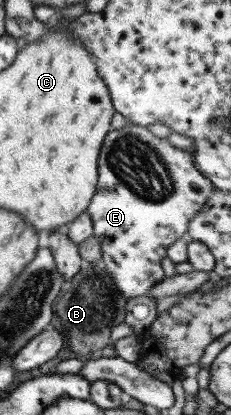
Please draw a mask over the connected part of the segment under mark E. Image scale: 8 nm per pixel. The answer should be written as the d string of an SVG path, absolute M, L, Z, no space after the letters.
M127 123L119 129L110 129L100 146L97 163L97 183L94 195L85 210L92 221L92 236L100 243L100 264L112 277L124 299L144 295L152 285L164 279L160 259L168 245L185 238L186 227L212 195L212 182L194 167L188 149L178 149L166 138L150 133L147 126Z

